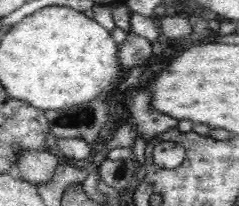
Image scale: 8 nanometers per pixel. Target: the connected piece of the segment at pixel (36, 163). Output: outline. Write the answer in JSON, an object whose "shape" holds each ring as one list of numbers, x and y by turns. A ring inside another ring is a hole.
{"shape":[[46,150,21,151,17,155,16,176,31,185,47,185,57,169,58,157]]}

